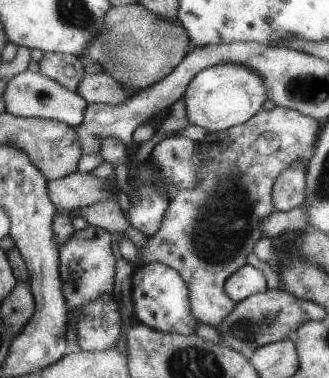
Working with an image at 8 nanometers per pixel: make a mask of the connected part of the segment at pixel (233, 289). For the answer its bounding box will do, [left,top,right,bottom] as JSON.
[225,265,268,304]

